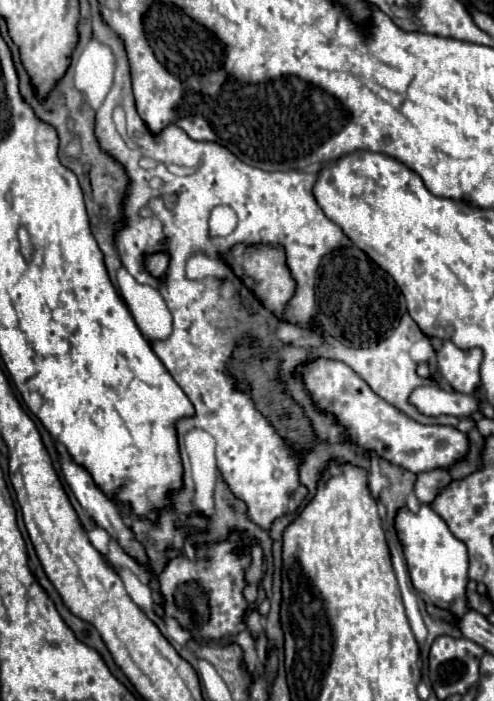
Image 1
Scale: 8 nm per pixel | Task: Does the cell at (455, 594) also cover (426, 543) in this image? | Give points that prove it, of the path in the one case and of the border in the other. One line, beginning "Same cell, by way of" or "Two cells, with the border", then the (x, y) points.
Same cell, by way of (439, 586)

